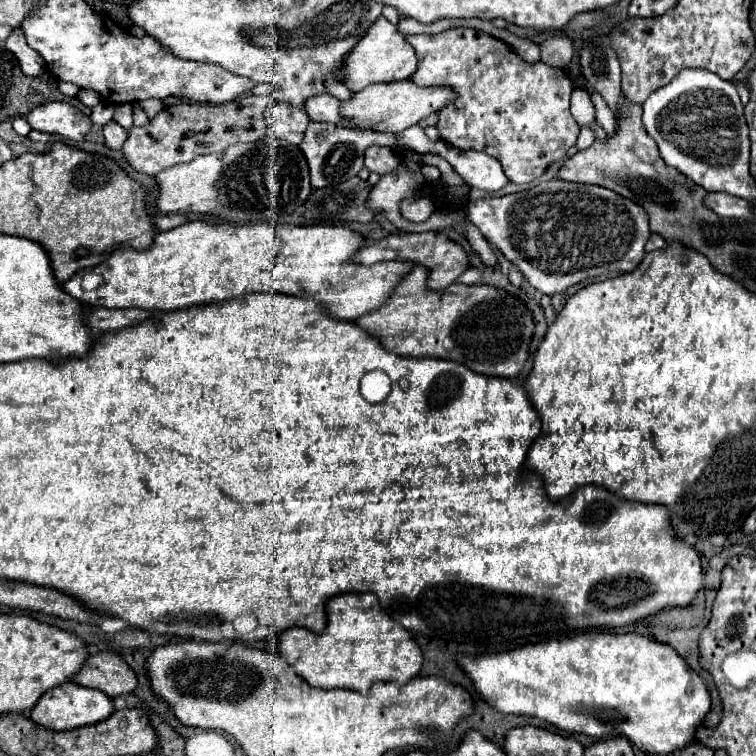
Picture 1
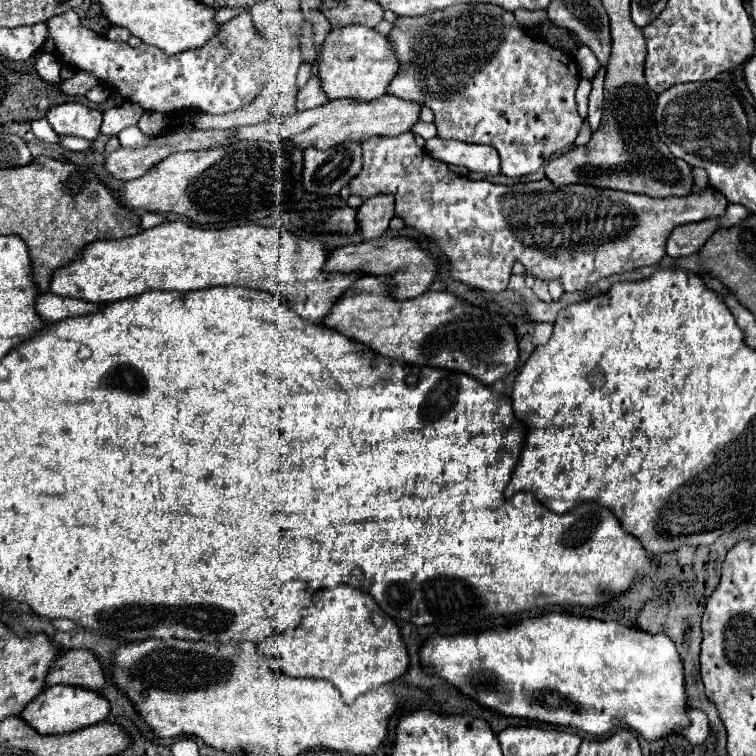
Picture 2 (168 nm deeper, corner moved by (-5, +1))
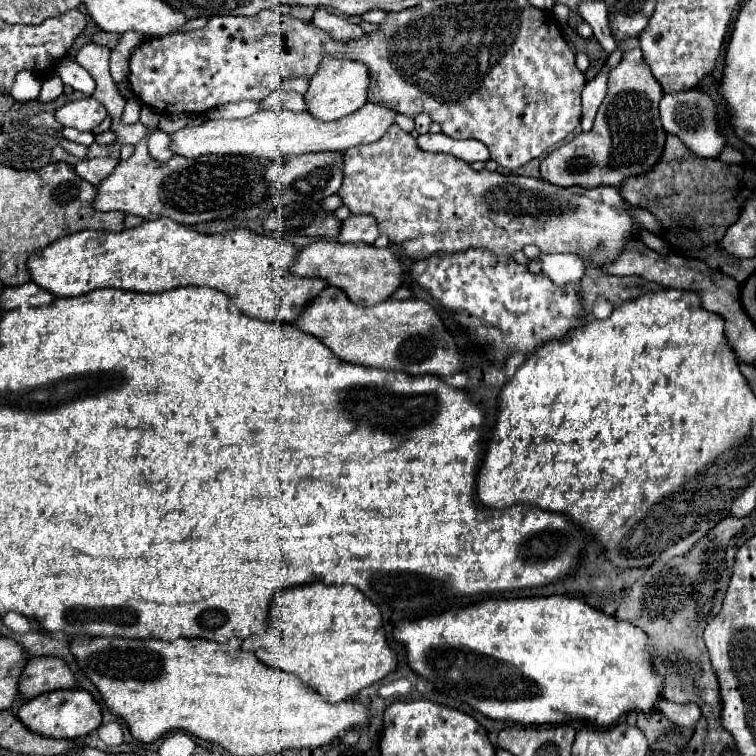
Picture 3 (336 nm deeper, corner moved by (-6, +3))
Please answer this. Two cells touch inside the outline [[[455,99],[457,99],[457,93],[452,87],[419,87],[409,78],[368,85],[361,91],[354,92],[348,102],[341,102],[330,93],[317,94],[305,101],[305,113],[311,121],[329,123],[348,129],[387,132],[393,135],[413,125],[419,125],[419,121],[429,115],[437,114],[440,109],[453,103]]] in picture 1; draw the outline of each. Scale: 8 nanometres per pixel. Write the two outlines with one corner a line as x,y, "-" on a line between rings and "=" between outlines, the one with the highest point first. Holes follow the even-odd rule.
411,78
389,83
368,85
354,92
348,102
341,102
341,116
349,117
357,129
387,132
389,135
405,131
408,127
419,125
419,121
429,115
437,114
444,106
457,99
455,89
448,86
419,87
=
330,93
317,94
305,101
305,113
311,121
338,125
348,129
357,129
353,120
341,116
341,101

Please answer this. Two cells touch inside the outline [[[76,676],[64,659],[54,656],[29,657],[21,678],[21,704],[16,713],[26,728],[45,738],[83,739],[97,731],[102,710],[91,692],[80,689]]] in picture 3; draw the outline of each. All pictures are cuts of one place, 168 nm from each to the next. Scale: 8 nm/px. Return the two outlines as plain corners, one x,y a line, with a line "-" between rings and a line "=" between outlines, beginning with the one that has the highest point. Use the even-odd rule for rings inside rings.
54,656
29,657
21,678
21,701
53,690
77,688
76,676
64,659
=
60,689
39,694
21,702
16,713
26,728
45,738
83,739
93,731
97,731
102,723
102,710
92,697
91,692
84,689

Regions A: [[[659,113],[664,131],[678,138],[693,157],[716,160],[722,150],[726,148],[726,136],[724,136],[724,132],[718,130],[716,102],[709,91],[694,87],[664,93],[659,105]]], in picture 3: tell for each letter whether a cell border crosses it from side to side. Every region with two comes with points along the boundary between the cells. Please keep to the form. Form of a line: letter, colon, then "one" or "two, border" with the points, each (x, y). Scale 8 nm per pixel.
A: one

